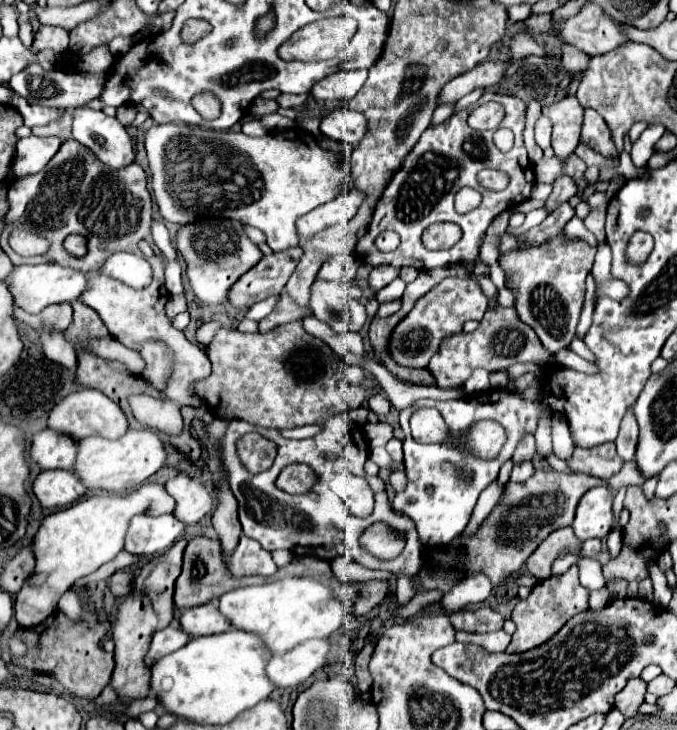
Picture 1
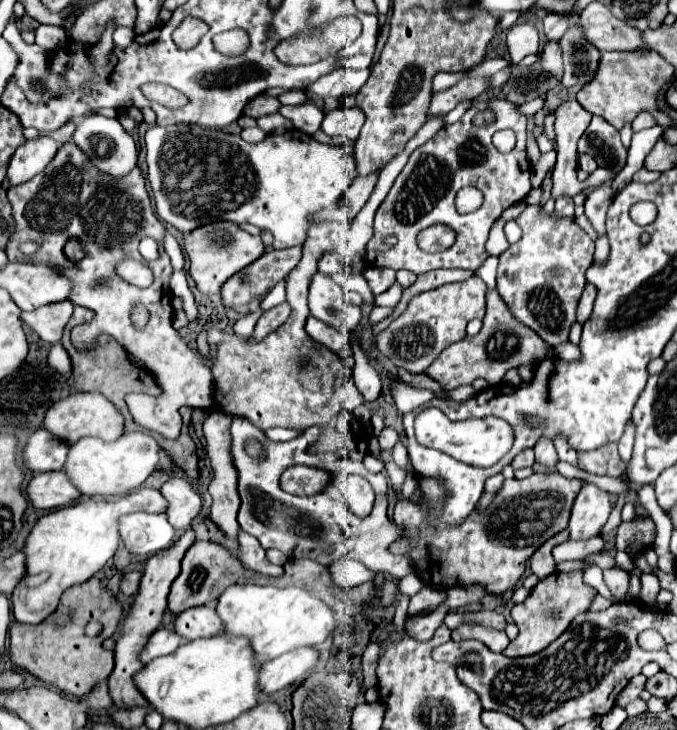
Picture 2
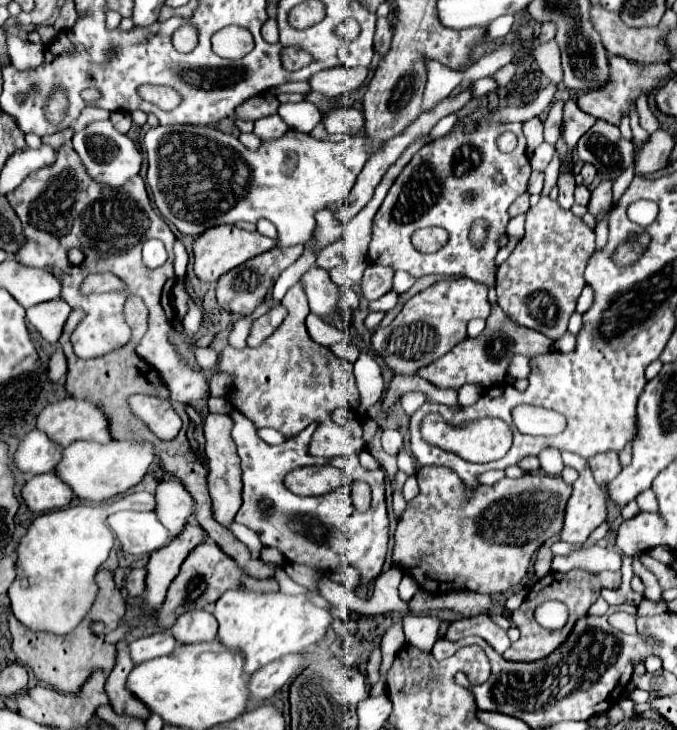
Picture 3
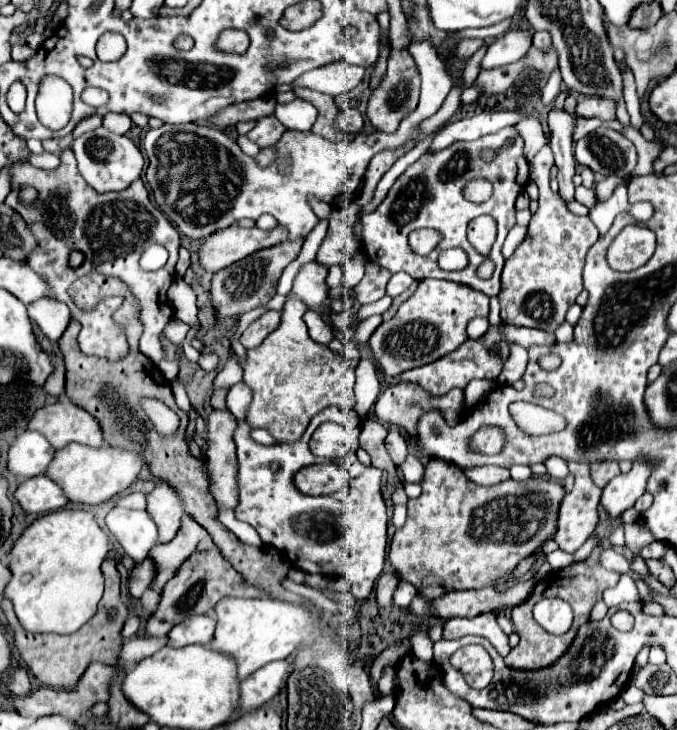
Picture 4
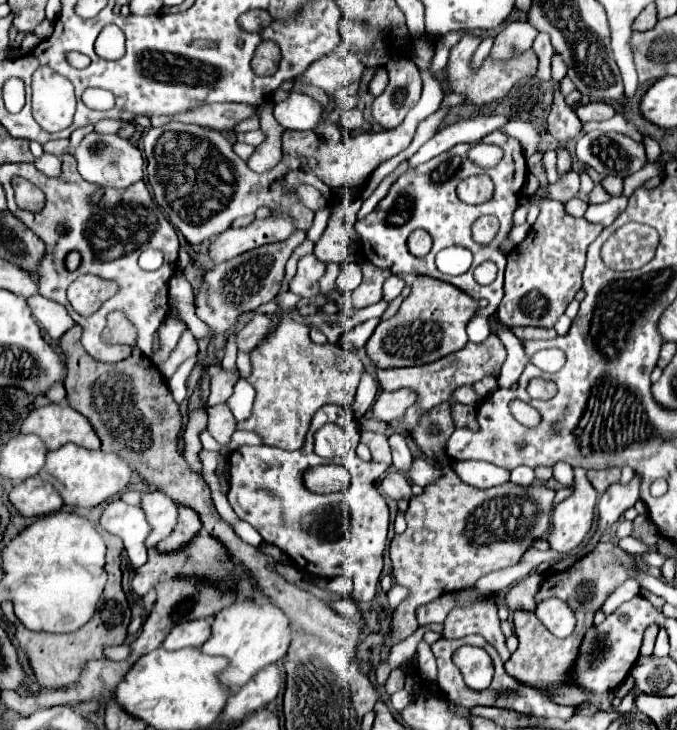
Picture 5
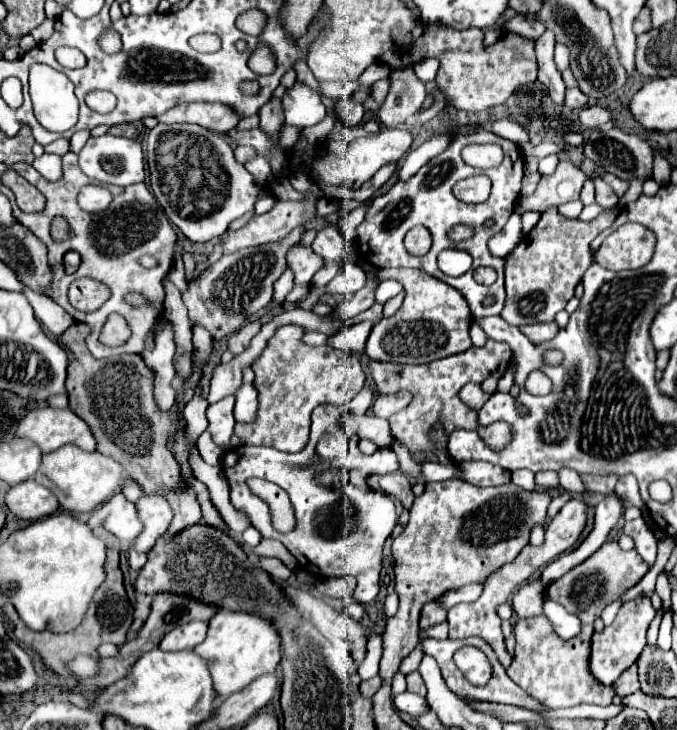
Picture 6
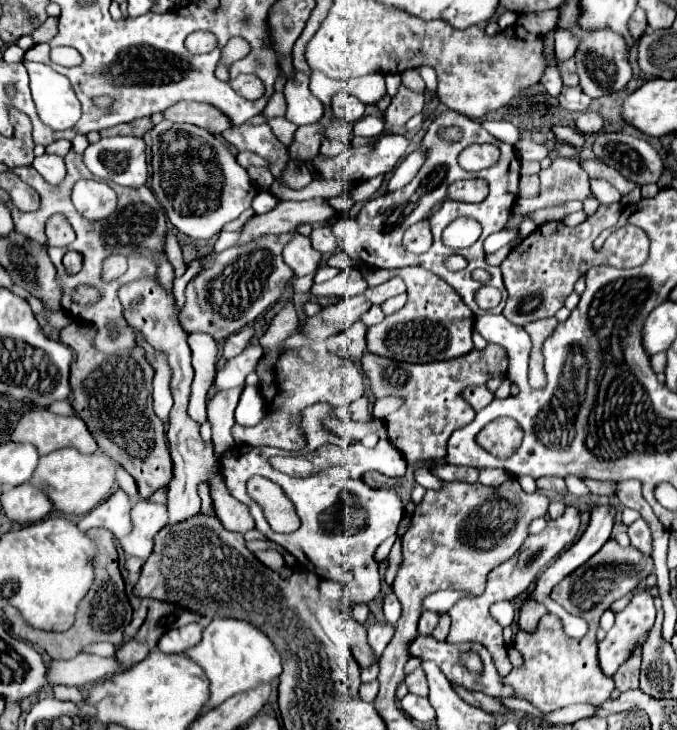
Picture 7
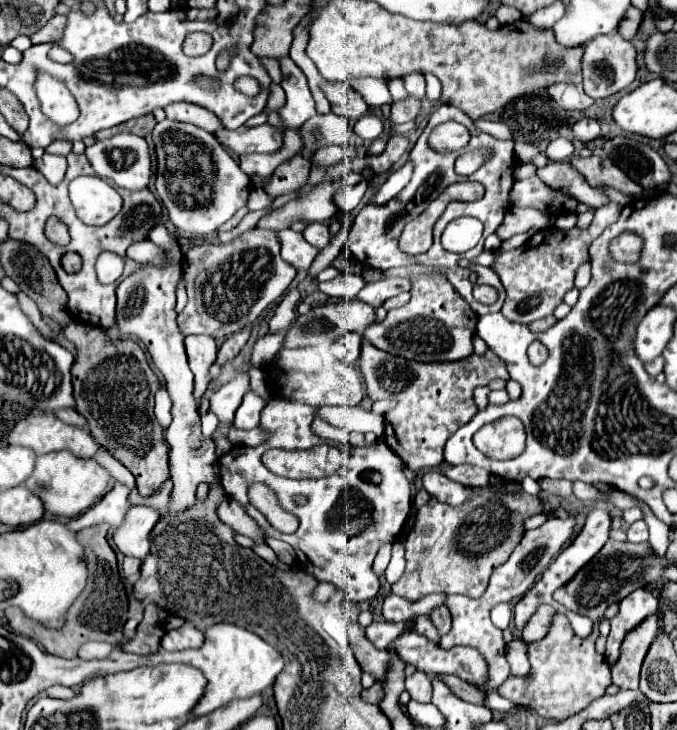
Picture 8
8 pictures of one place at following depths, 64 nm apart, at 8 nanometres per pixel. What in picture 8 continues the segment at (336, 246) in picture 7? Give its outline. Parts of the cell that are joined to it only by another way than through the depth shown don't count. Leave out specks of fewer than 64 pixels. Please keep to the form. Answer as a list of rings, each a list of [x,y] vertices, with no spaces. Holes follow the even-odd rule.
[[[308,224],[308,228],[304,230],[304,238],[312,244],[312,246],[316,246],[316,248],[326,248],[328,244],[330,244],[330,240],[332,240],[332,236],[330,236],[330,232],[328,232],[328,226],[326,224]]]

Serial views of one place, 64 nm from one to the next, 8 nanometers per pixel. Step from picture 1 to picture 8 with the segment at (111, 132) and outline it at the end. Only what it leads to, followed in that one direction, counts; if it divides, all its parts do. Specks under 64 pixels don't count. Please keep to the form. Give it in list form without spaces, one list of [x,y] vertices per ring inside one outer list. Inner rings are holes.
[[[118,134],[108,140],[98,140],[94,146],[86,148],[86,158],[92,164],[96,176],[112,180],[120,188],[140,190],[150,182],[150,152],[144,138],[136,134]]]

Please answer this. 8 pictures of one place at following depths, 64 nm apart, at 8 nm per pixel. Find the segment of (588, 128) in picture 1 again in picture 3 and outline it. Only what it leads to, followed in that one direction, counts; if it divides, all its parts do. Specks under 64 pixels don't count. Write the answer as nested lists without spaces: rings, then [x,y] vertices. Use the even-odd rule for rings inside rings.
[[[596,120],[578,140],[576,154],[582,162],[592,162],[608,180],[614,180],[632,164],[632,142],[620,136],[618,126]]]

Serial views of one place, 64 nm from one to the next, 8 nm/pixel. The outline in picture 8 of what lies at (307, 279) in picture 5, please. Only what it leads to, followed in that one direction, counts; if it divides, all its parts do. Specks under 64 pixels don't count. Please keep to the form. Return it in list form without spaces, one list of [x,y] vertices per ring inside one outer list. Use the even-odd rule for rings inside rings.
[[[290,228],[280,232],[278,236],[282,242],[282,258],[296,270],[308,270],[320,250],[308,244],[300,232],[294,232]]]

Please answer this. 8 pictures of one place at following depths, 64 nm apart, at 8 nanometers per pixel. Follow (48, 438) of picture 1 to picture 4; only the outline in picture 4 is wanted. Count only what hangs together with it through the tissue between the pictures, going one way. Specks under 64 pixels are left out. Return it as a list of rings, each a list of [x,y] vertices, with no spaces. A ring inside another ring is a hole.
[[[22,432],[8,450],[8,470],[18,478],[32,478],[44,474],[54,460],[56,450],[40,432]]]

